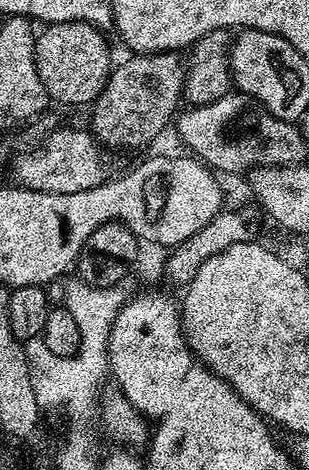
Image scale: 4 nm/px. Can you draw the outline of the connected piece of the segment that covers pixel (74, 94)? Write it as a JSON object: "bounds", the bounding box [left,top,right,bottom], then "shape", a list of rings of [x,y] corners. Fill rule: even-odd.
{"bounds":[35,22,111,107],"shape":[[[58,22],[42,30],[37,34],[35,64],[50,99],[65,106],[88,107],[96,102],[111,73],[109,42],[101,35],[104,33],[89,22]]]}

